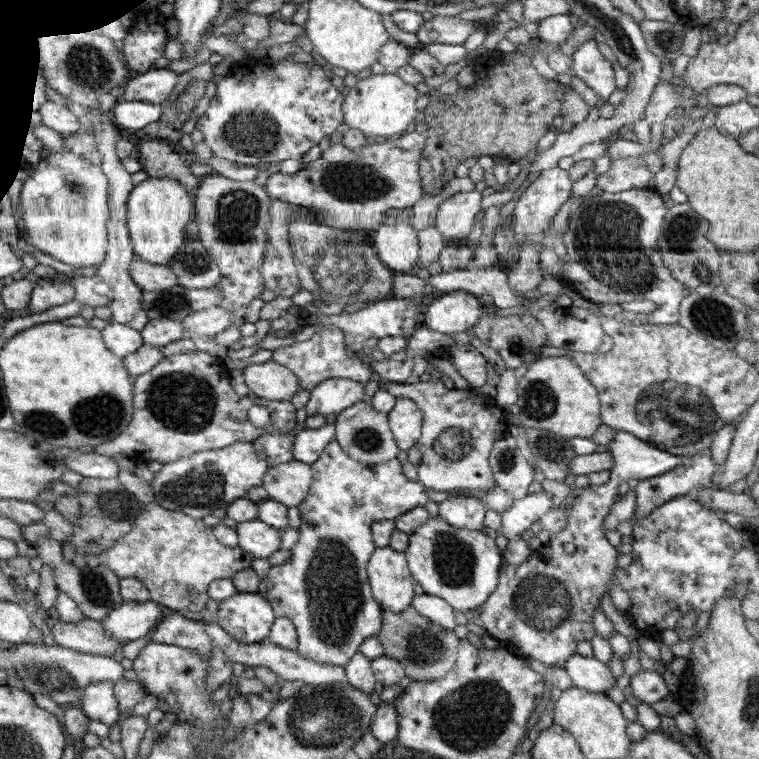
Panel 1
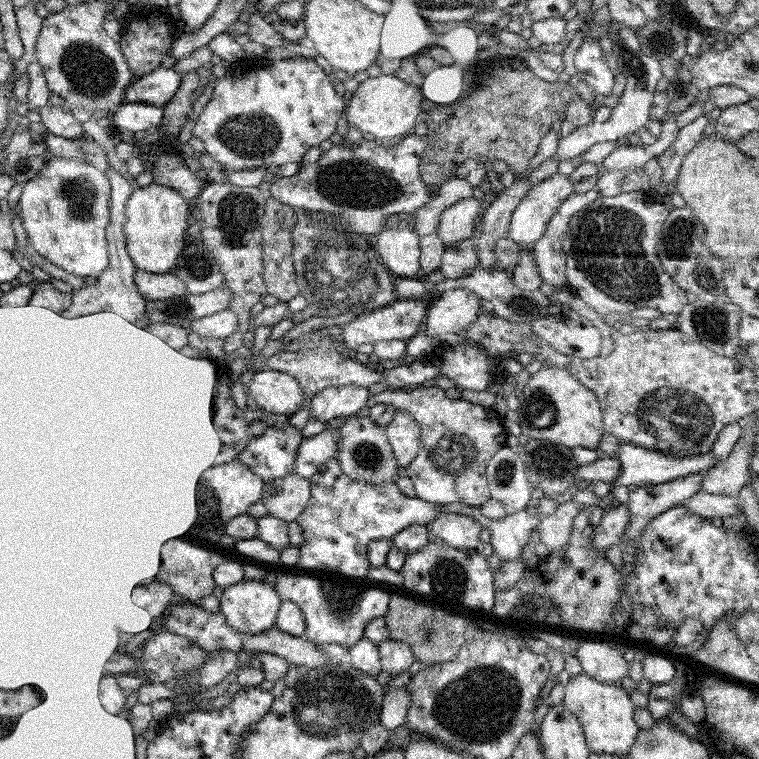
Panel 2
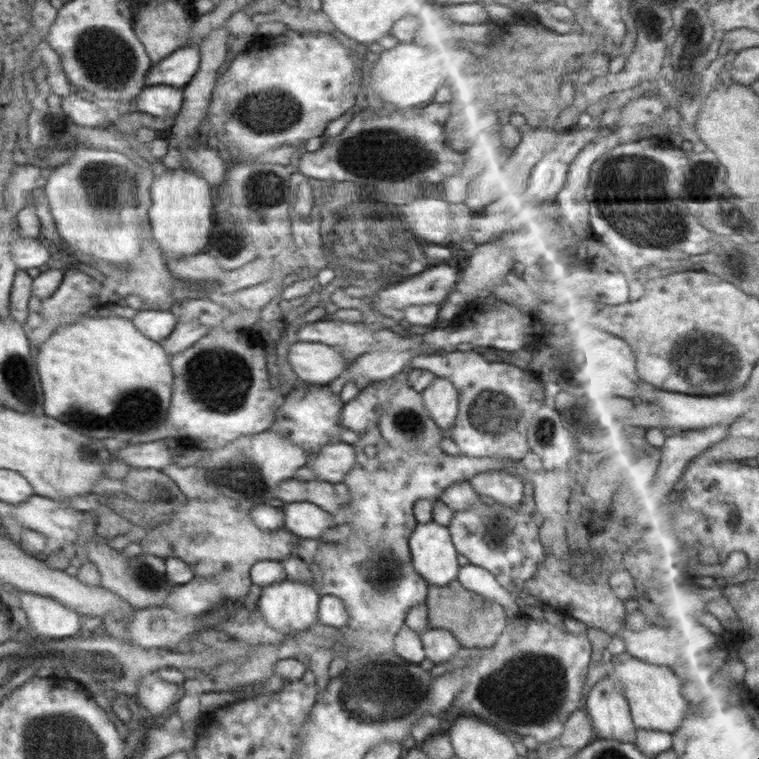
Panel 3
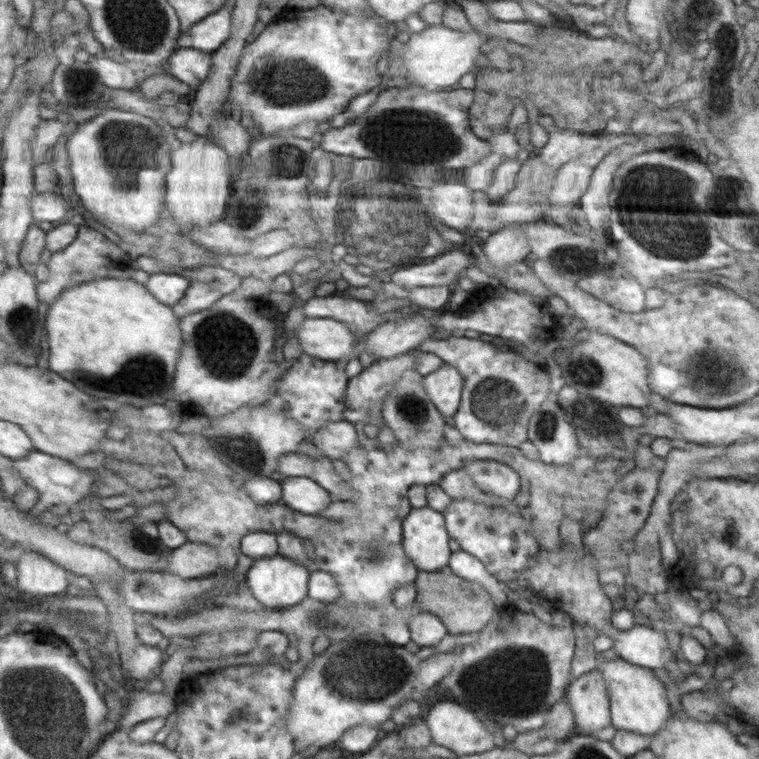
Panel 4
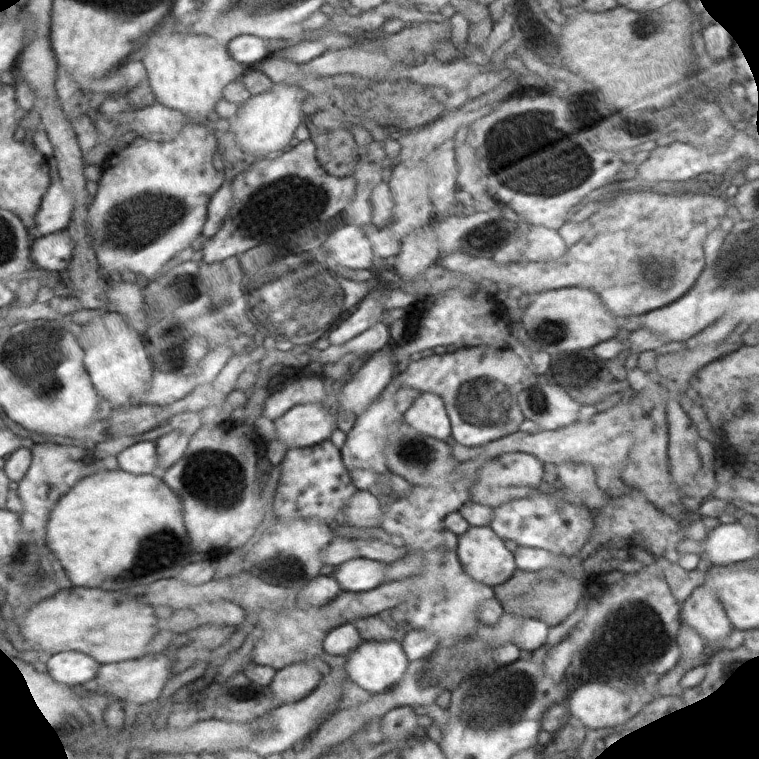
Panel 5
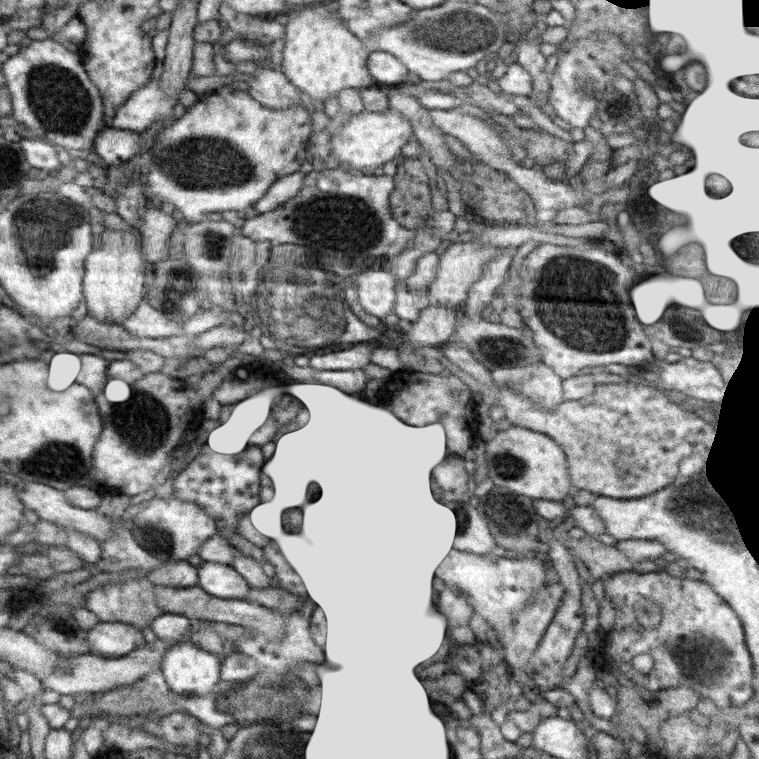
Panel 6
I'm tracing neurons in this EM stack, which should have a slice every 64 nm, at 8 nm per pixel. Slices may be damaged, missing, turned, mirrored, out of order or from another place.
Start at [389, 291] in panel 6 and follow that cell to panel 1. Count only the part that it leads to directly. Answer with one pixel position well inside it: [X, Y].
[397, 247]

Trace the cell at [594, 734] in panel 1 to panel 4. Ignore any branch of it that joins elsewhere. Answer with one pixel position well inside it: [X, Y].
[636, 703]

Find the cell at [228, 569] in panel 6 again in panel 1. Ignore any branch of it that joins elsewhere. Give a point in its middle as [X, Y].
[257, 538]

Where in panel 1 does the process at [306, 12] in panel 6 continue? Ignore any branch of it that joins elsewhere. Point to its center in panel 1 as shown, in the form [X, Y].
[348, 36]

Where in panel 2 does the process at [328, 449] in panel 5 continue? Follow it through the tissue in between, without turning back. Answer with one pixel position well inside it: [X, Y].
[271, 456]

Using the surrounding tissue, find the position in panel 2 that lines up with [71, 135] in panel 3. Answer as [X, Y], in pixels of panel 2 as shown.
[50, 148]

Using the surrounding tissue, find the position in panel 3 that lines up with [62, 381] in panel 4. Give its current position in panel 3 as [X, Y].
[60, 425]

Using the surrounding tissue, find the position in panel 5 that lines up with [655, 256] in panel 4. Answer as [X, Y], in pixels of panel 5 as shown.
[549, 197]

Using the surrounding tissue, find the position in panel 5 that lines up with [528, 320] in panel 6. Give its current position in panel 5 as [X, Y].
[498, 195]

